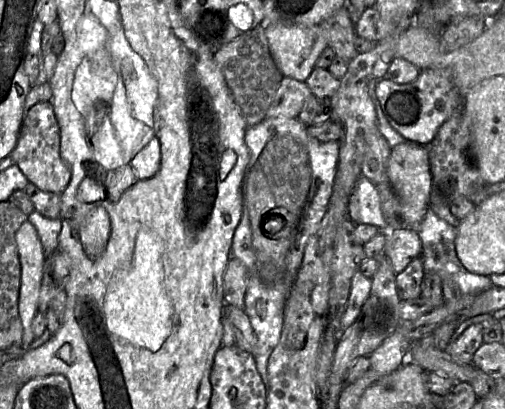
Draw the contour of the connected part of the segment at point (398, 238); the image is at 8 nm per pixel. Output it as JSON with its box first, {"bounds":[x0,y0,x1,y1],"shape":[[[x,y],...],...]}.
{"bounds":[384,226,422,274],"shape":[[[406,226],[385,233],[384,254],[390,260],[394,272],[397,274],[421,254],[422,241],[417,229]]]}

